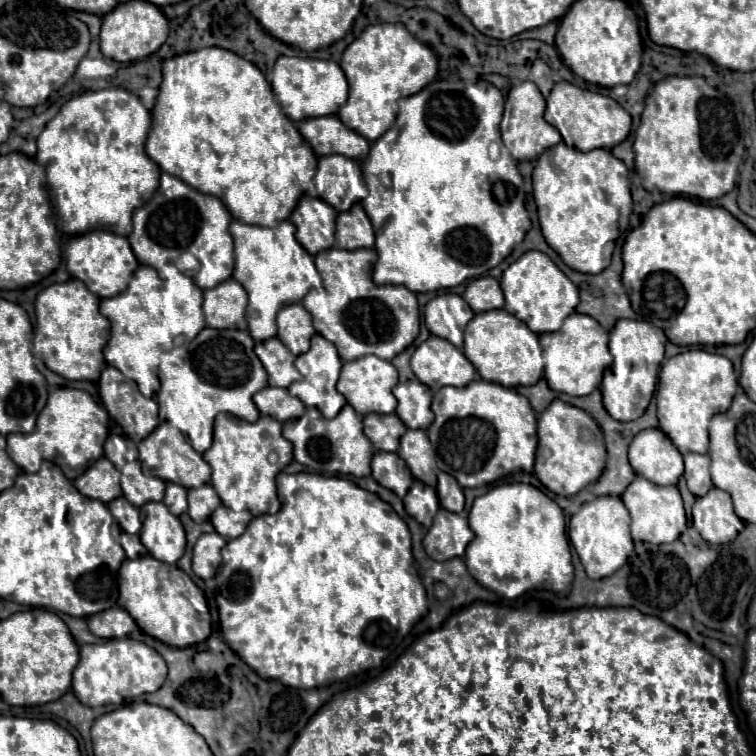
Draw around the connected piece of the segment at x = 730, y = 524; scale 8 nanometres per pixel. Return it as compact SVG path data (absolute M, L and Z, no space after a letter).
M718 488L696 498L692 524L708 544L732 542L744 530L744 522L734 514L730 494Z

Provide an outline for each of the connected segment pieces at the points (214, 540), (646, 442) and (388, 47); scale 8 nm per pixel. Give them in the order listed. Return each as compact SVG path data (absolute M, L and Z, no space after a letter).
M202 534L194 546L194 560L192 560L192 570L198 578L208 580L216 574L220 566L220 550L226 546L226 538L220 534Z
M658 428L642 430L634 436L628 450L628 460L636 474L660 486L676 486L684 474L682 454Z
M374 24L366 26L362 34L344 50L340 66L346 72L350 96L348 102L338 110L338 118L350 130L356 130L368 140L372 138L370 142L374 142L396 120L398 108L392 108L396 106L396 100L420 92L436 78L438 58L430 46L416 40L404 24Z

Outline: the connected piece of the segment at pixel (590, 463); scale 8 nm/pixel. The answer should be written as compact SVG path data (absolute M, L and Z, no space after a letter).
M554 400L538 416L538 450L534 472L550 492L558 496L578 494L582 488L600 478L604 464L606 464L604 436L600 426L588 412L562 400Z

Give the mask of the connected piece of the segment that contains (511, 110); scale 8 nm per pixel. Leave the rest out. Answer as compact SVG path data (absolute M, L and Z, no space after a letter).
M526 80L520 86L514 86L508 94L506 100L506 116L502 122L502 142L504 146L510 150L514 160L536 160L544 150L556 146L558 142L562 142L560 132L550 126L548 122L544 122L544 96L540 94L540 90L536 90L536 84Z

